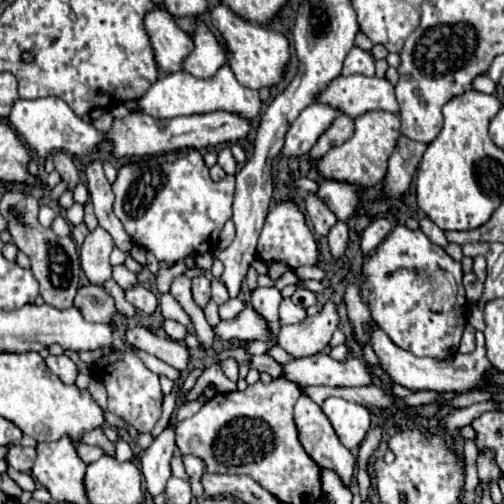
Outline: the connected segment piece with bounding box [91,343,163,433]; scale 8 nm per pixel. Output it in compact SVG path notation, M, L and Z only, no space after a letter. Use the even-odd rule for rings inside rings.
M127 343L125 351L109 351L105 353L91 369L93 377L99 379L107 389L107 409L119 417L123 417L129 425L133 425L141 433L151 433L155 423L161 417L161 403L163 393L159 387L159 377L145 367L141 357L137 355L137 349Z

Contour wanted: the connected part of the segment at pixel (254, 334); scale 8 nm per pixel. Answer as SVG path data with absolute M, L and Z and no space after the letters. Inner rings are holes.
M245 307L233 319L221 321L219 325L215 325L213 333L223 341L231 341L231 339L257 341L267 337L267 323L253 307Z

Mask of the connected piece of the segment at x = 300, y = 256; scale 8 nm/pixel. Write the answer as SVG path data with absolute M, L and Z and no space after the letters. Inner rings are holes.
M291 199L287 201L277 201L273 209L269 209L267 217L265 217L265 225L257 243L257 259L265 261L265 263L273 263L273 261L281 261L285 263L289 269L297 269L297 267L311 267L318 263L317 243L311 229L305 229L305 215L299 209L299 205Z

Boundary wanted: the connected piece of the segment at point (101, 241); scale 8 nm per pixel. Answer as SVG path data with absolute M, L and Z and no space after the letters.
M97 227L85 237L79 257L81 257L81 267L91 283L101 285L107 279L111 279L111 263L109 263L111 249L113 249L113 239L103 227Z

